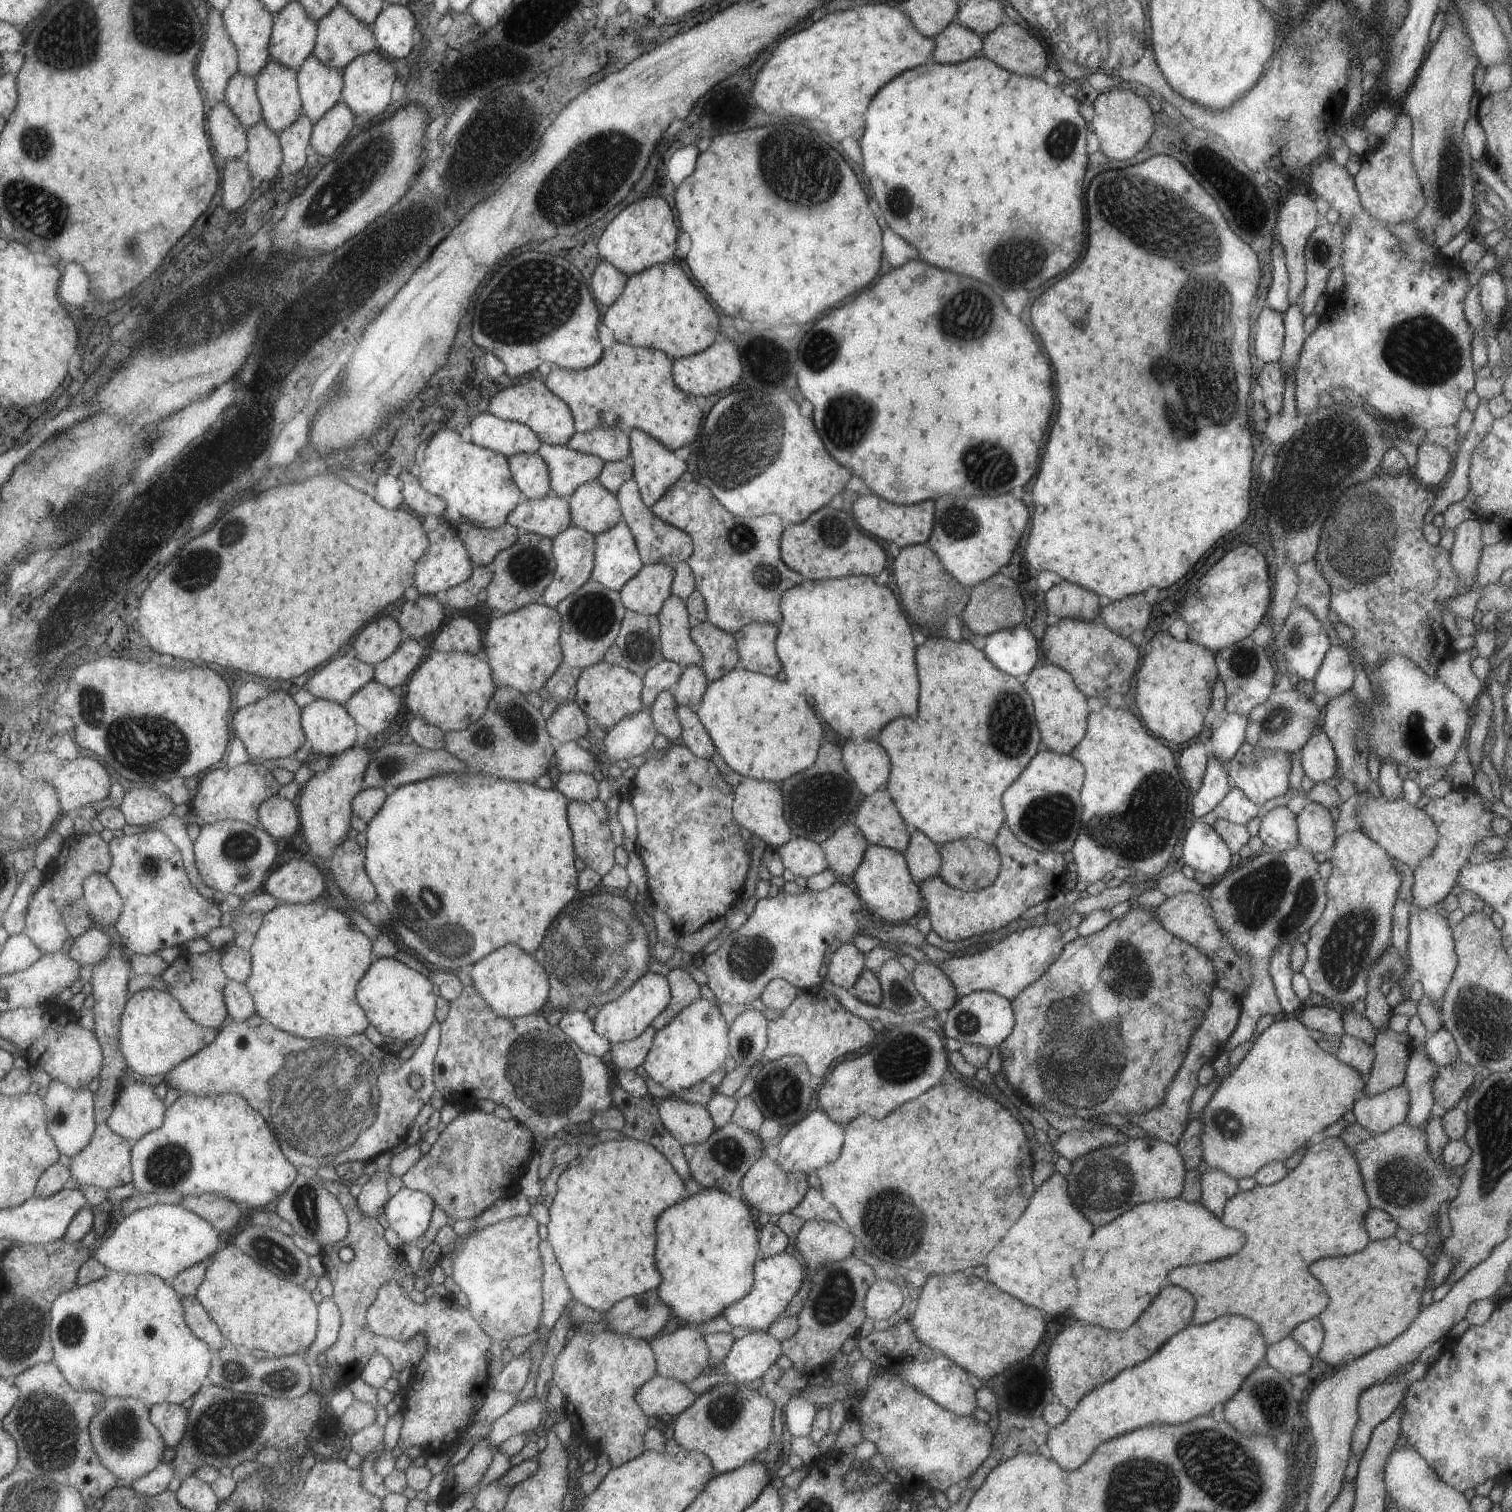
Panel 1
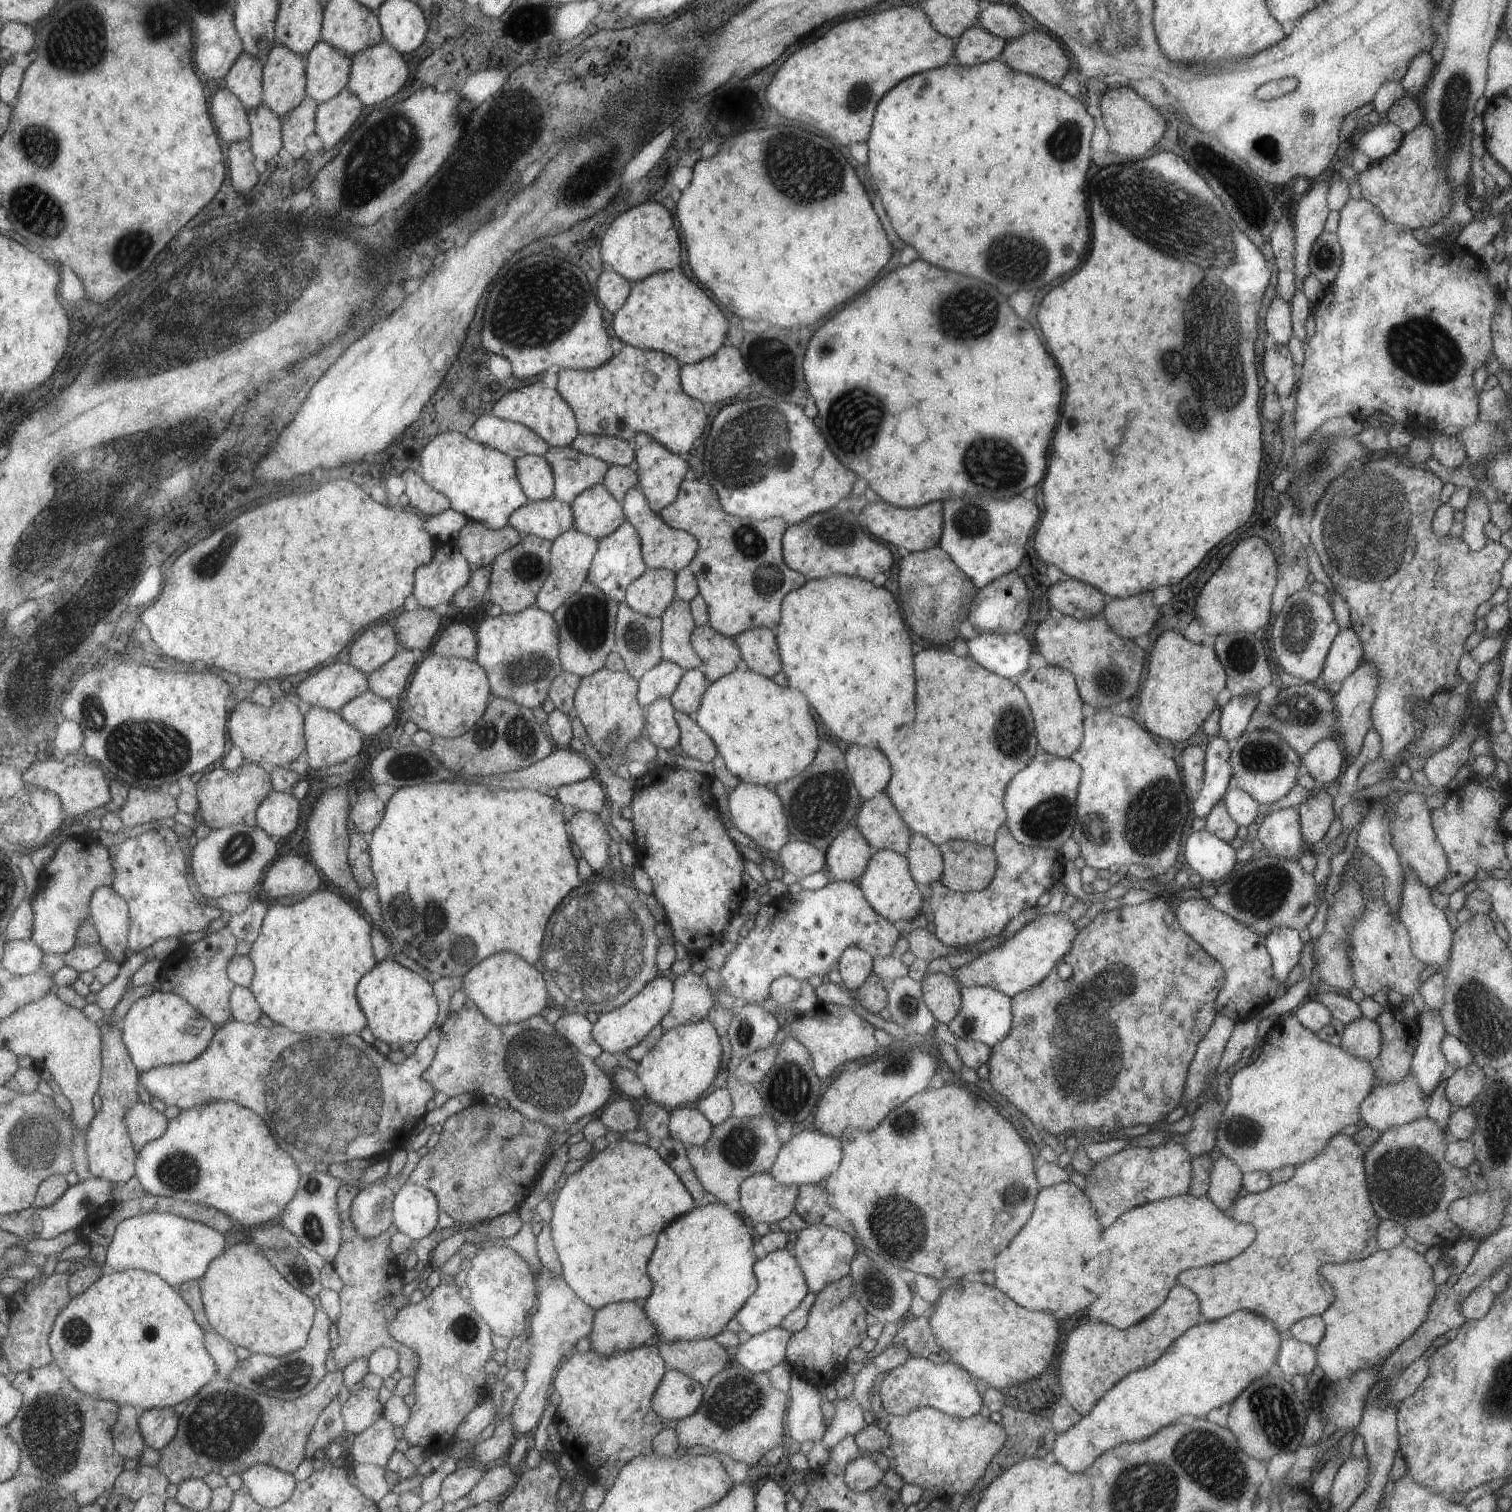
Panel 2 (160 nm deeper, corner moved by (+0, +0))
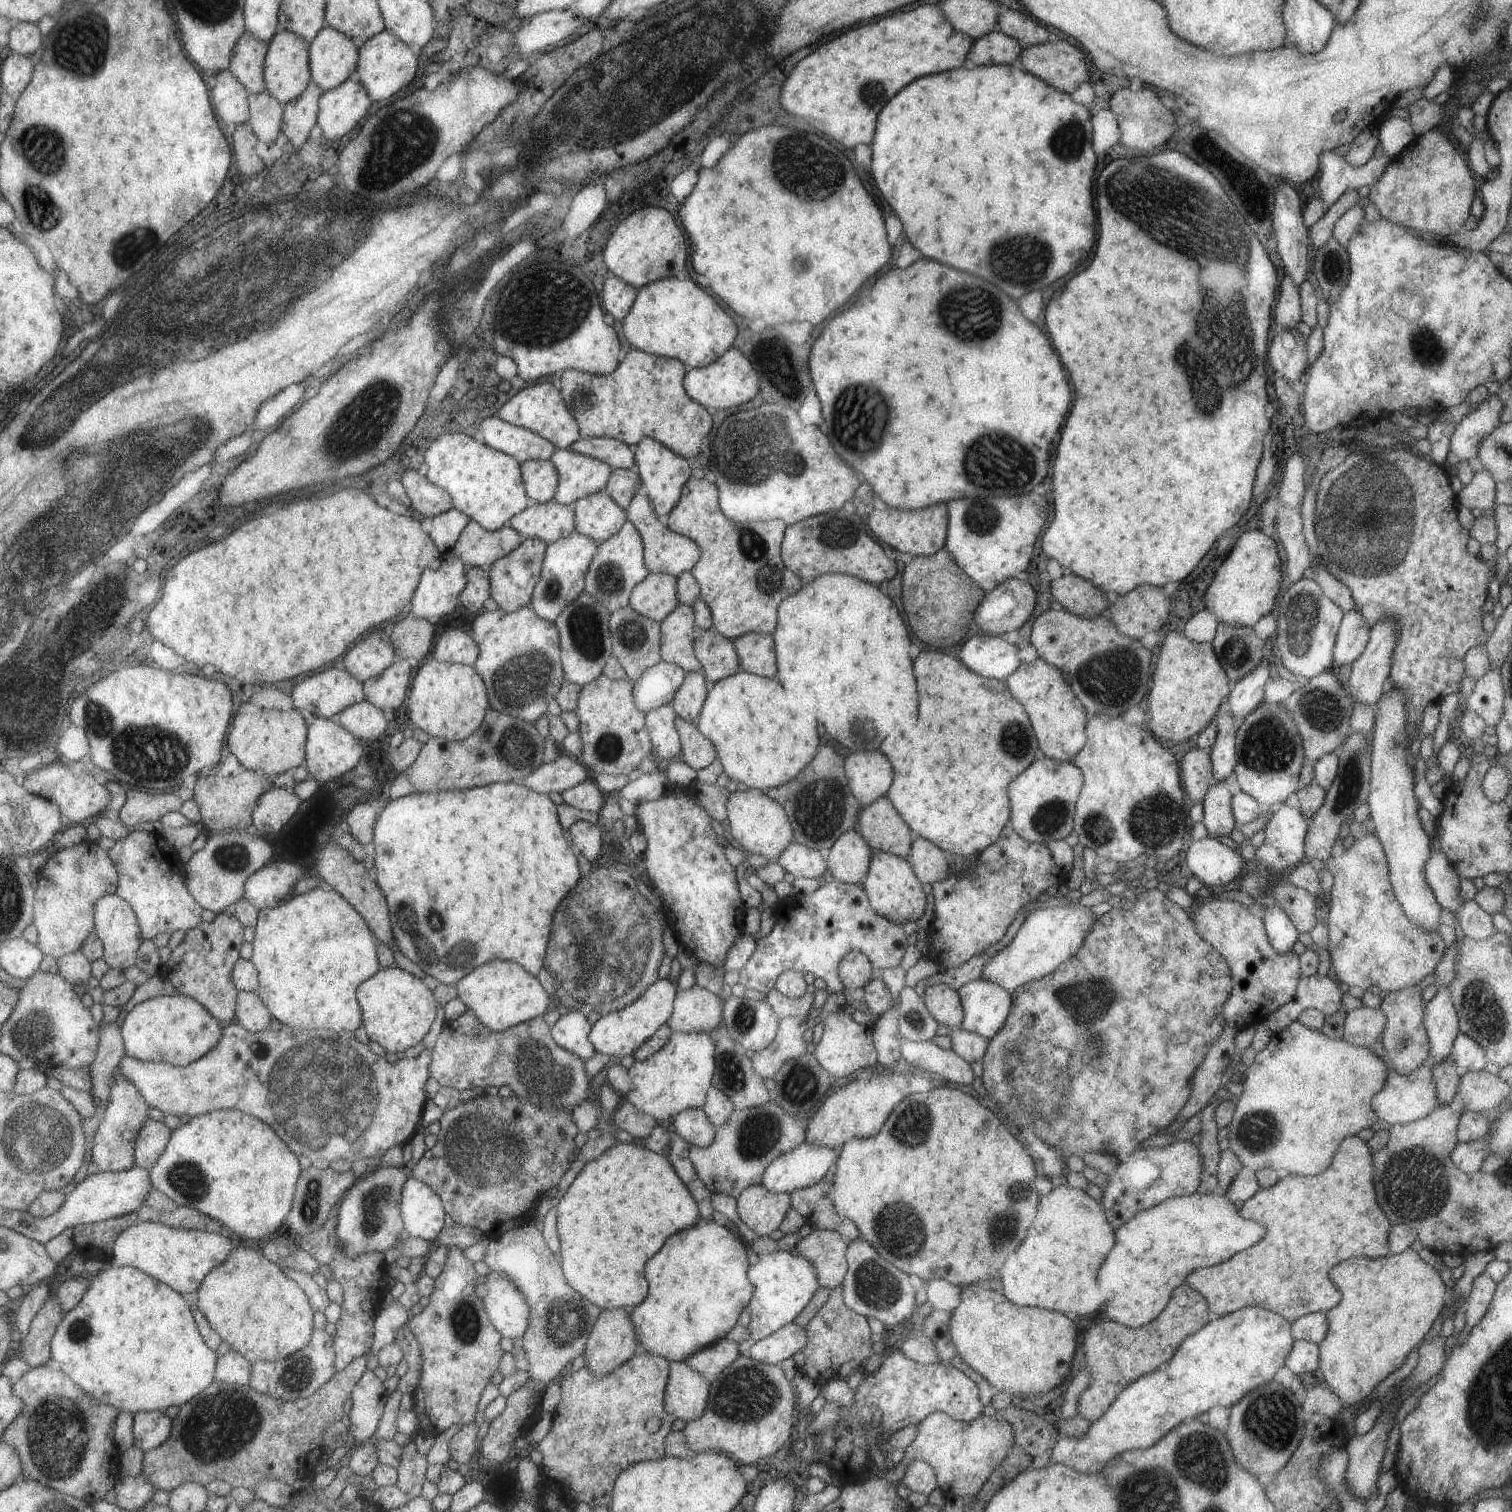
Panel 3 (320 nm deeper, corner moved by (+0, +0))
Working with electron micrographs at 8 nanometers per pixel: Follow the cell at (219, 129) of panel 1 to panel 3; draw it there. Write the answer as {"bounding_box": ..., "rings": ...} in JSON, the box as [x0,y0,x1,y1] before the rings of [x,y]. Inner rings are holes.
{"bounding_box":[211,70,249,124],"rings":[[[228,70],[216,73],[215,85],[211,87],[213,110],[225,124],[247,124],[249,120],[245,88],[231,76]]]}

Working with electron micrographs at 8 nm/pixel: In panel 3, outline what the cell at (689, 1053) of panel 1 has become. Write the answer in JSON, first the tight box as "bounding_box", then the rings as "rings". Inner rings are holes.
{"bounding_box":[622,1031,715,1125],"rings":[[[673,1031],[669,1040],[658,1052],[645,1061],[632,1061],[626,1066],[631,1088],[622,1100],[633,1104],[637,1112],[647,1114],[657,1124],[667,1125],[671,1118],[689,1108],[703,1109],[707,1090],[712,1087],[715,1044],[710,1034]]]}

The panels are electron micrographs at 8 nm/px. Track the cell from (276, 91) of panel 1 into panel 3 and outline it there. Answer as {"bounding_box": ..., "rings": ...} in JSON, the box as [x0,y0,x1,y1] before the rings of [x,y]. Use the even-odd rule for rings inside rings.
{"bounding_box":[263,30,310,105],"rings":[[[277,30],[269,41],[263,64],[265,89],[269,96],[273,96],[281,105],[297,98],[309,86],[310,70],[308,62],[308,44],[289,30]]]}

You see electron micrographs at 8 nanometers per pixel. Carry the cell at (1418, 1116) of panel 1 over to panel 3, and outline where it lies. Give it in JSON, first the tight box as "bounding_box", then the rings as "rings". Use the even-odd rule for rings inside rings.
{"bounding_box":[1423,986,1459,1060],"rings":[[[1440,986],[1423,1008],[1423,1028],[1428,1044],[1428,1056],[1441,1060],[1450,1056],[1451,1046],[1459,1033],[1457,1014],[1451,1002],[1448,988]]]}

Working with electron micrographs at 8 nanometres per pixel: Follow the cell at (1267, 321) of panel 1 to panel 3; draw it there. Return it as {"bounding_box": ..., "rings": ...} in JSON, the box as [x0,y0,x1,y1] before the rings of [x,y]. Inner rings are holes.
{"bounding_box":[1272,276,1300,328],"rings":[[[1283,276],[1279,284],[1279,296],[1275,300],[1272,314],[1273,325],[1278,328],[1295,328],[1300,322],[1300,298],[1298,286],[1291,282],[1289,276]]]}

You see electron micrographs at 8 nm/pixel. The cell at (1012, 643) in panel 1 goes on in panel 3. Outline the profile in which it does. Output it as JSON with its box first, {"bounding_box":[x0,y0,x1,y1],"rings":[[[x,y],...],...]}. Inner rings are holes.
{"bounding_box":[956,633,1021,681],"rings":[[[983,633],[956,646],[961,664],[984,678],[1003,681],[1021,664],[1017,647],[1005,636]]]}

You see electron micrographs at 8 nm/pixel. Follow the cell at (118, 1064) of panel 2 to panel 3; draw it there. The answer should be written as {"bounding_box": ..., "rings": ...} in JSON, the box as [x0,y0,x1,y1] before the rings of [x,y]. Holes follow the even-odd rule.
{"bounding_box":[92,1068,149,1172],"rings":[[[115,1068],[111,1080],[113,1082],[109,1086],[109,1103],[94,1136],[92,1158],[100,1171],[121,1172],[133,1168],[133,1146],[136,1146],[136,1139],[144,1123],[148,1121],[149,1107],[133,1082],[119,1074],[119,1068]]]}

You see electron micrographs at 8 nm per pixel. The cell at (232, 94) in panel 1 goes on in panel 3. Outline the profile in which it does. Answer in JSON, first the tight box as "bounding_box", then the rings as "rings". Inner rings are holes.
{"bounding_box":[228,32,267,94],"rings":[[[243,32],[233,46],[228,72],[235,78],[248,94],[259,94],[265,89],[263,64],[267,45]]]}

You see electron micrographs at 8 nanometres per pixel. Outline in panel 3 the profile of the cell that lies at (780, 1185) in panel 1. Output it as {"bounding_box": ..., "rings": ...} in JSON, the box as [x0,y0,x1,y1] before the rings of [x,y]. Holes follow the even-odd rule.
{"bounding_box":[736,1184,789,1237],"rings":[[[761,1184],[747,1186],[736,1199],[737,1217],[757,1236],[768,1237],[787,1214],[789,1195],[769,1192]]]}

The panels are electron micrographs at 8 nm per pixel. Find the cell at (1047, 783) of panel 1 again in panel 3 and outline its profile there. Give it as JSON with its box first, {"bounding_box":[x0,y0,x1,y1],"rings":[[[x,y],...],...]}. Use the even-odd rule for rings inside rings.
{"bounding_box":[1008,758,1082,844],"rings":[[[1046,758],[1034,760],[1008,785],[1009,826],[1025,842],[1047,844],[1051,840],[1063,840],[1073,830],[1073,818],[1082,773],[1072,762]]]}

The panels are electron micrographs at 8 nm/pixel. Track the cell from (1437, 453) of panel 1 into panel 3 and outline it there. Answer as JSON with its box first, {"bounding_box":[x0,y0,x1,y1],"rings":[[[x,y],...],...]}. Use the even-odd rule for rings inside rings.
{"bounding_box":[1449,395,1503,461],"rings":[[[1491,395],[1489,399],[1483,400],[1471,413],[1456,424],[1451,438],[1449,438],[1449,457],[1465,461],[1477,457],[1479,442],[1499,422],[1499,414],[1503,412],[1503,402],[1497,395]]]}

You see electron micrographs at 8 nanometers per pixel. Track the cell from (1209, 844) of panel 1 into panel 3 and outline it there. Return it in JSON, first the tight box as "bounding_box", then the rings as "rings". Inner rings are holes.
{"bounding_box":[1185,836,1244,890],"rings":[[[1209,836],[1195,842],[1191,841],[1185,862],[1203,886],[1214,890],[1233,887],[1244,867],[1244,861],[1237,851]]]}

